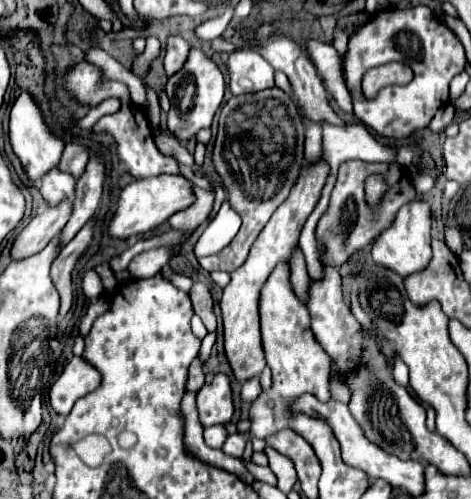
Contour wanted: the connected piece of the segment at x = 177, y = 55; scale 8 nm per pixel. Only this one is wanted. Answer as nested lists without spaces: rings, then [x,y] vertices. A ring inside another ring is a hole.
[[[168,36],[166,40],[166,56],[164,56],[164,70],[168,76],[178,72],[188,58],[190,44],[182,36]]]

